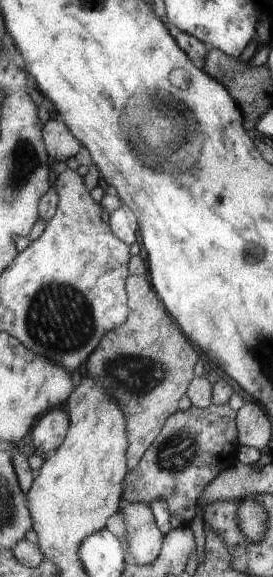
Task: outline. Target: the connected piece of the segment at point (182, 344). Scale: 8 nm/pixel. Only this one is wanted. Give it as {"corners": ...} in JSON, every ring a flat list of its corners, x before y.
{"corners":[[130,275,127,280,131,314,128,320,106,336,87,360,87,374,103,382,119,400,127,414,129,468,136,471,146,451,163,431,167,420,178,412,180,400,194,380,194,366,200,360,198,350,186,340,178,324,170,320,153,282,144,276]]}

